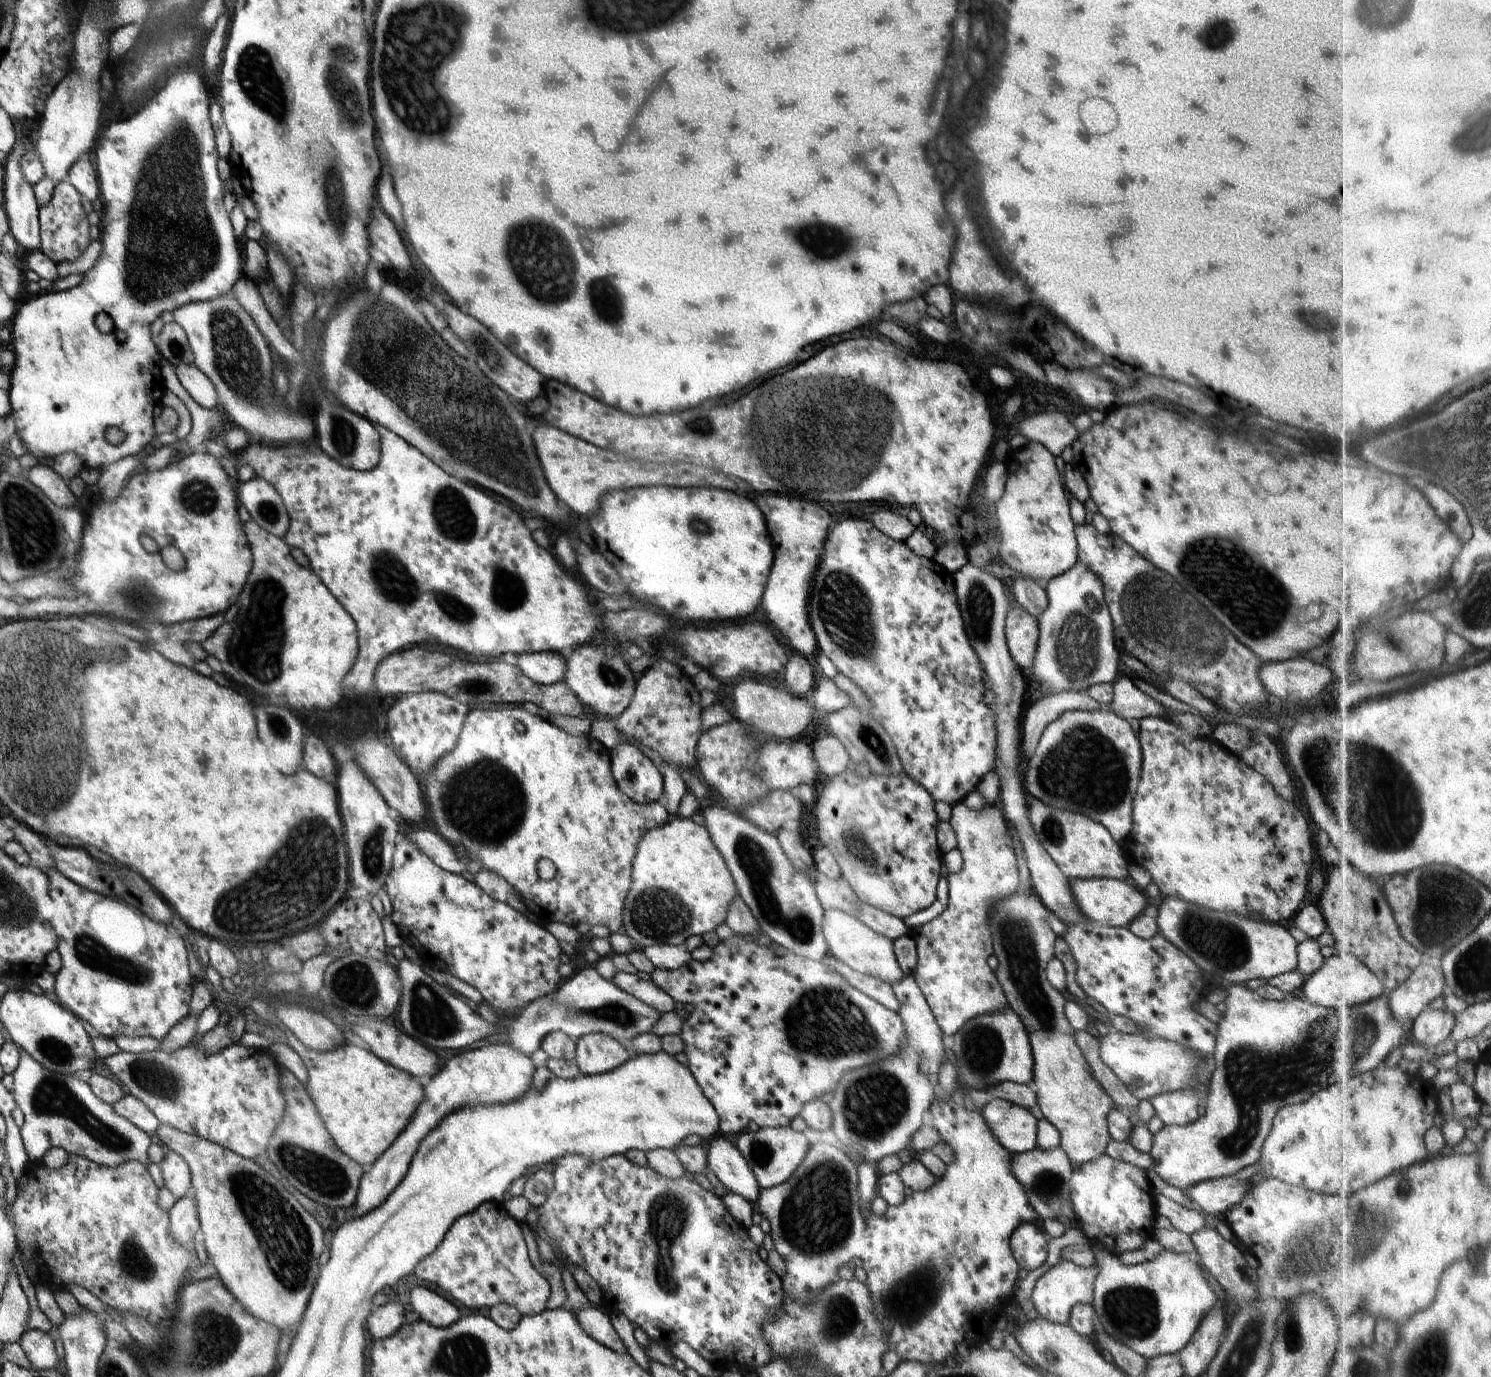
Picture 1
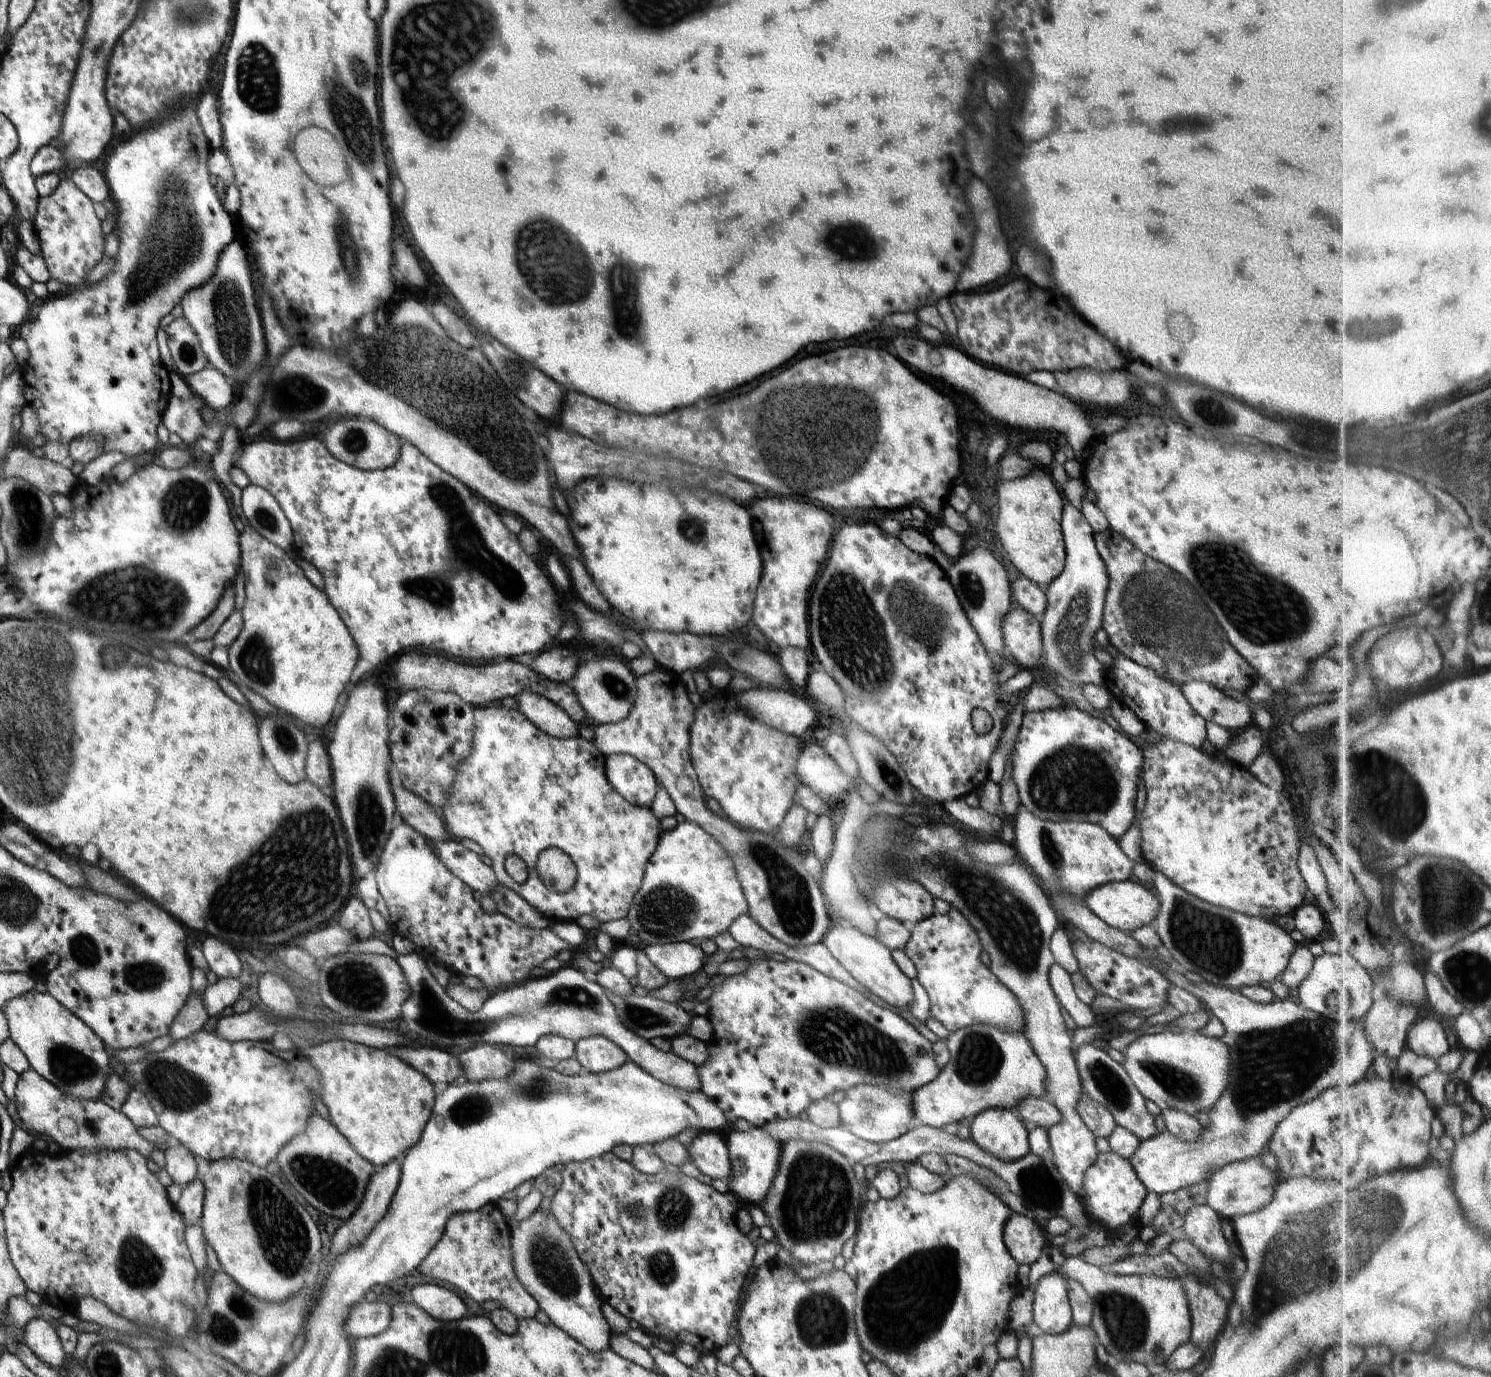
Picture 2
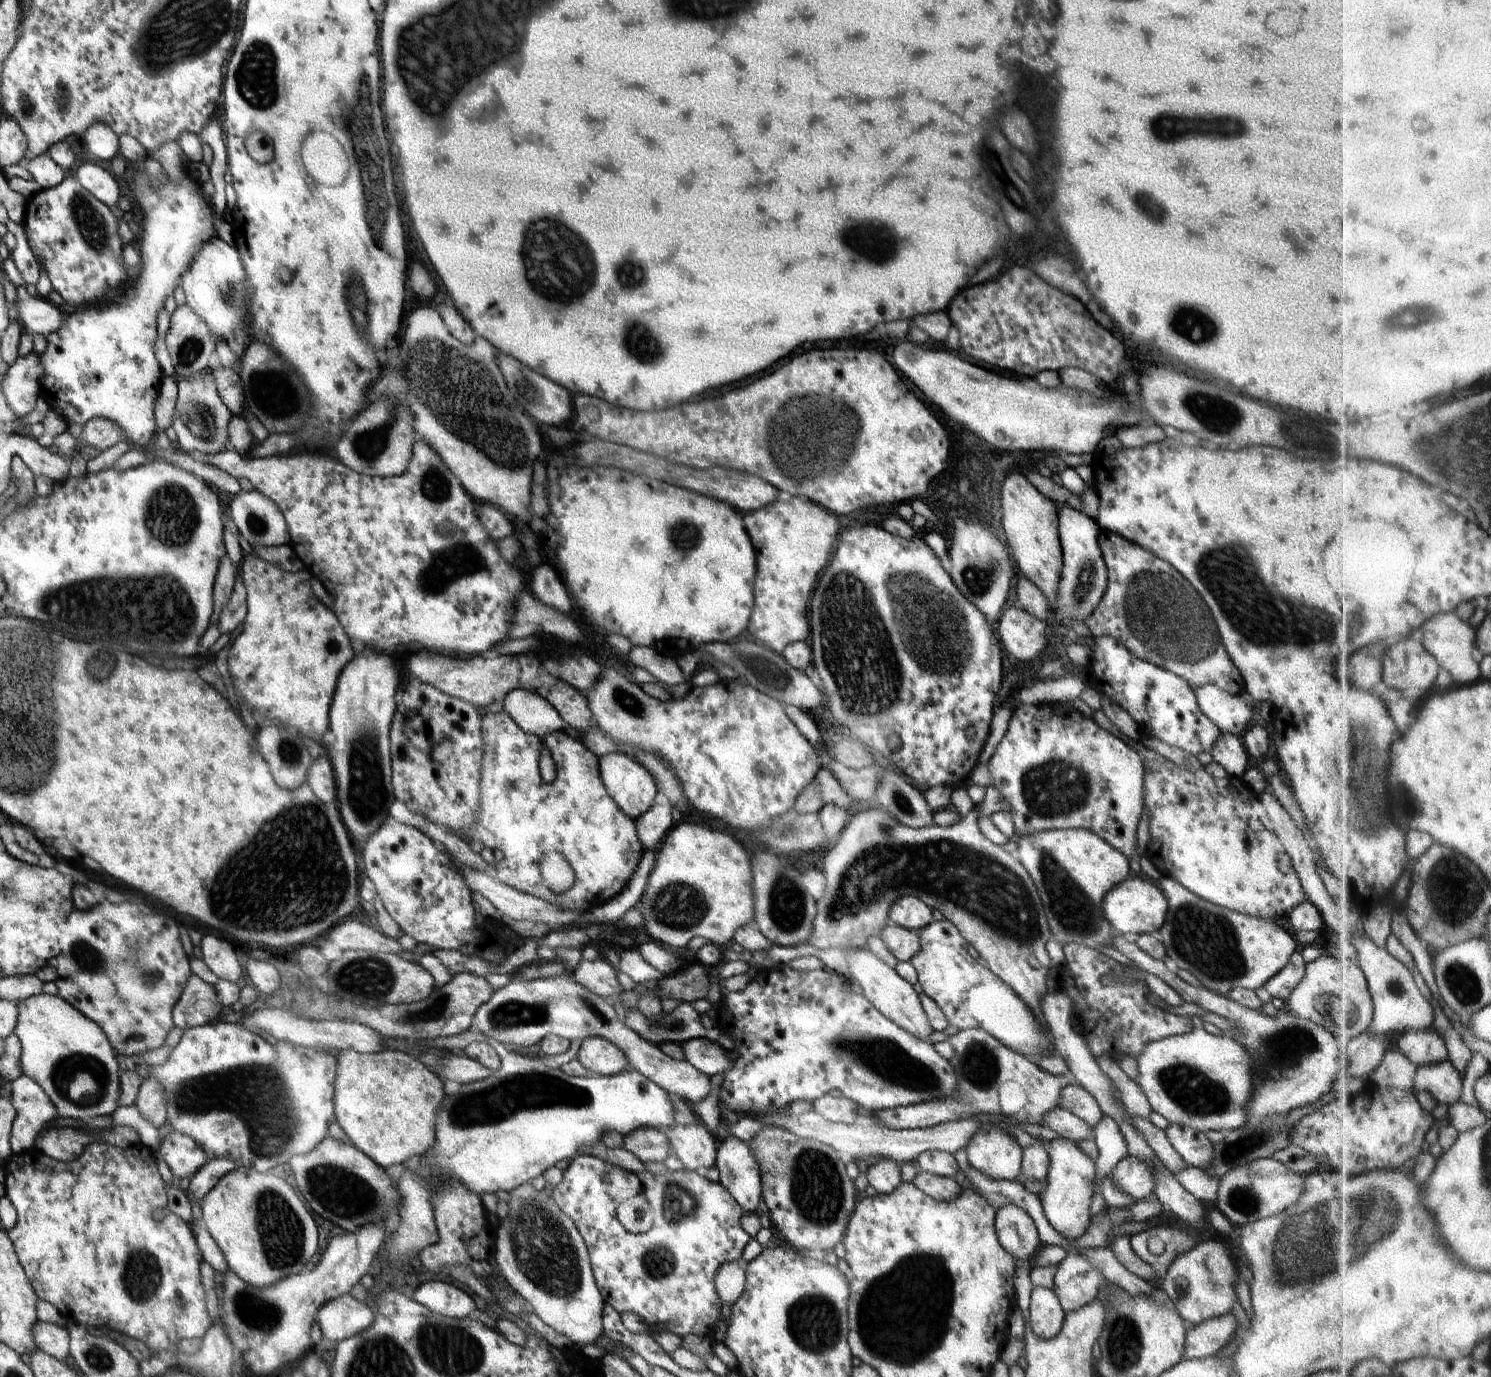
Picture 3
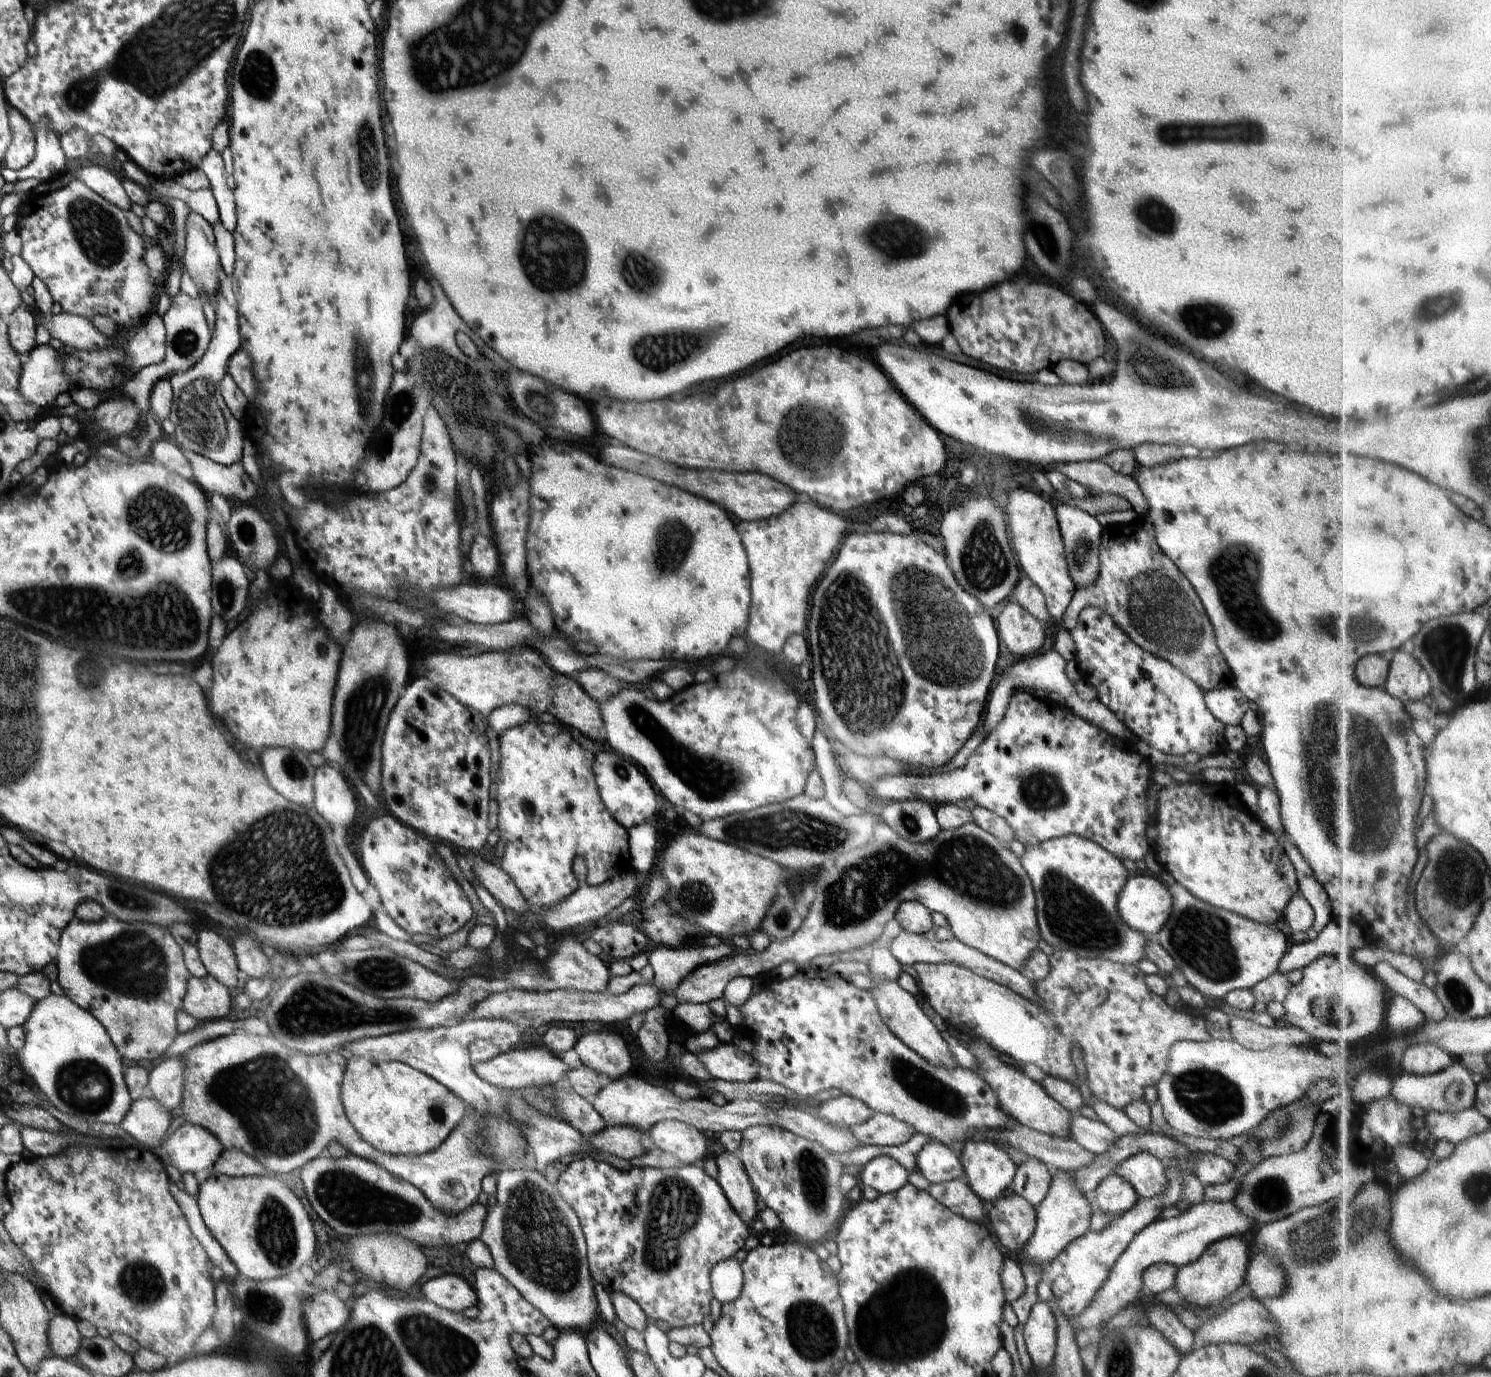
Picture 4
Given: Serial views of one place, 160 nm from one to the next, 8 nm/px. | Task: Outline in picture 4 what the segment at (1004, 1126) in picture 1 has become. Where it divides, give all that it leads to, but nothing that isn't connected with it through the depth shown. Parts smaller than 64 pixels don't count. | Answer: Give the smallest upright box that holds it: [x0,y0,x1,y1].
[959,1139,1017,1202]

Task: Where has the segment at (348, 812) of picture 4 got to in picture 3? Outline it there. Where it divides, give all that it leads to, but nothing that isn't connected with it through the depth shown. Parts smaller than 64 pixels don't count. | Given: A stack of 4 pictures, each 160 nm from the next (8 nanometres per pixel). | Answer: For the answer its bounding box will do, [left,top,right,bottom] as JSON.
[306,757,337,804]

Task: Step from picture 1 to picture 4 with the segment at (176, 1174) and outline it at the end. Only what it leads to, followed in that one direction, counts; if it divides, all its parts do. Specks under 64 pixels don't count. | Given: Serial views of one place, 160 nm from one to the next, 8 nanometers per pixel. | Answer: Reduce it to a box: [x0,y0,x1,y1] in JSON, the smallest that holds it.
[160,1120,225,1174]

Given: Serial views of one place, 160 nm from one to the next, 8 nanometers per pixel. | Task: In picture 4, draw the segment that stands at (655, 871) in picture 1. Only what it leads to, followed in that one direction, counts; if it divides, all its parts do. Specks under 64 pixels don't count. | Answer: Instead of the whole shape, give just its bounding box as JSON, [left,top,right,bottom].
[662,832,787,941]

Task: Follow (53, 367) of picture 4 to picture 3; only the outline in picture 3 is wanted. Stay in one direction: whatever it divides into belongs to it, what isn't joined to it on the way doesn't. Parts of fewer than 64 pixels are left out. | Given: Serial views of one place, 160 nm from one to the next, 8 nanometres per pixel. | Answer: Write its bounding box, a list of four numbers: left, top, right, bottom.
[2,350,44,417]

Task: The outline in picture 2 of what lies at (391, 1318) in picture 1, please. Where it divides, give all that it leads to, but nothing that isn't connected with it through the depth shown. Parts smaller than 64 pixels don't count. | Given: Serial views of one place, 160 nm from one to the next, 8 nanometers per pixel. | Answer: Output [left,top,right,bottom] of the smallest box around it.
[343,1302,390,1338]

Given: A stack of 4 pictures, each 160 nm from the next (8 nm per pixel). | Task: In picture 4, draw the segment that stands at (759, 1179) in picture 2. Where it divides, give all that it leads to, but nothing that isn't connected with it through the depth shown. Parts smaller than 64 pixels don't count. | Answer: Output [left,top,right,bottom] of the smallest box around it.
[715,1151,758,1225]

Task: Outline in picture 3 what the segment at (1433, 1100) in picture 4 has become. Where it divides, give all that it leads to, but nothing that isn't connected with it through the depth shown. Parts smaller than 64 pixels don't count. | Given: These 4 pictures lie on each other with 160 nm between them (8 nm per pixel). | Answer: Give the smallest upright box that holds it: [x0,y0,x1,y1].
[1415,1059,1464,1108]

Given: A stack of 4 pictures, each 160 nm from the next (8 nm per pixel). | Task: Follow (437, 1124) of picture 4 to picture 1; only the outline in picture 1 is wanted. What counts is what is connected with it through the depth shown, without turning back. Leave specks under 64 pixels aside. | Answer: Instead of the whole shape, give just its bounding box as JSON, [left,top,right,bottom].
[283,1028,424,1169]

